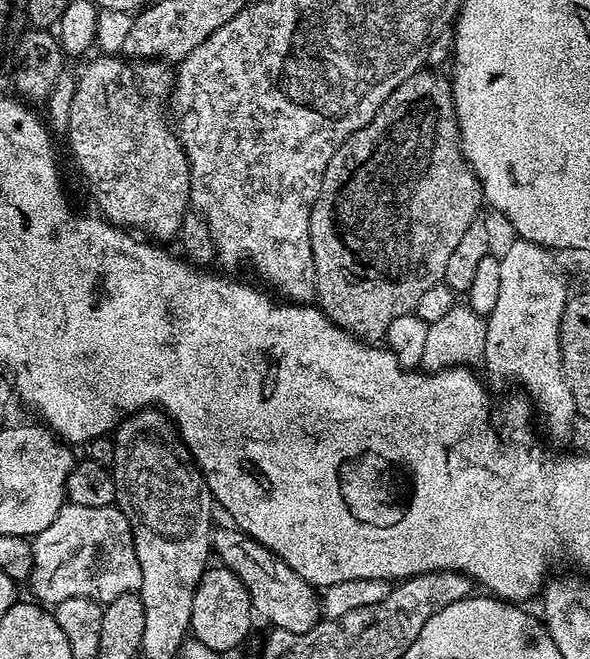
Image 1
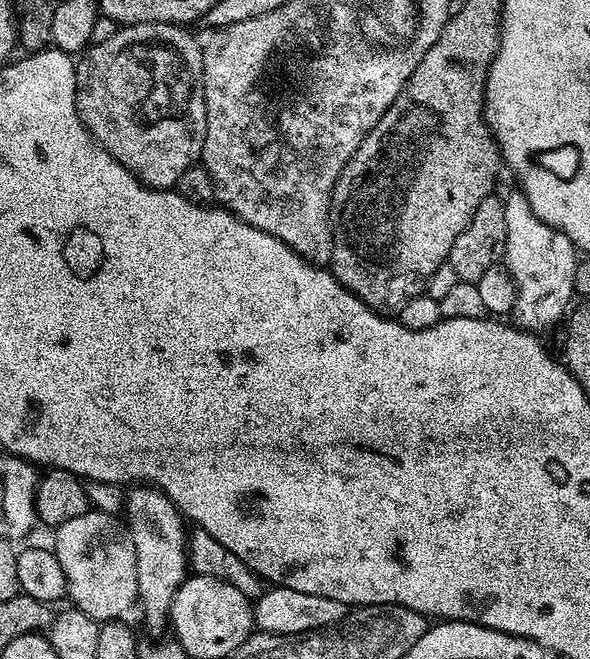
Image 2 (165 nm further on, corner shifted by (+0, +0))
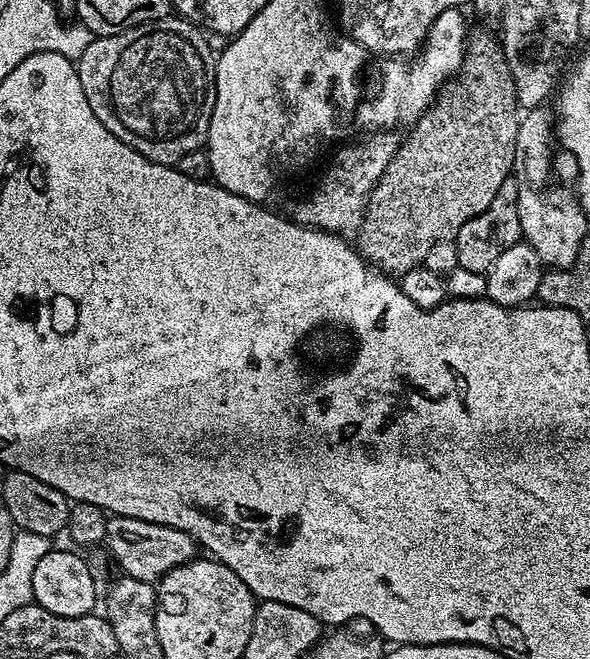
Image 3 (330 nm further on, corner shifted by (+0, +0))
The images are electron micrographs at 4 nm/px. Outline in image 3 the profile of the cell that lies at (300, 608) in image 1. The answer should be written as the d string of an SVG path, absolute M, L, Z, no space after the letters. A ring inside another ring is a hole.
M108 516L104 544L110 555L116 559L119 571L130 578L138 578L147 584L156 584L161 576L186 562L197 559L198 545L190 534L174 530L168 524L142 522L138 518Z

